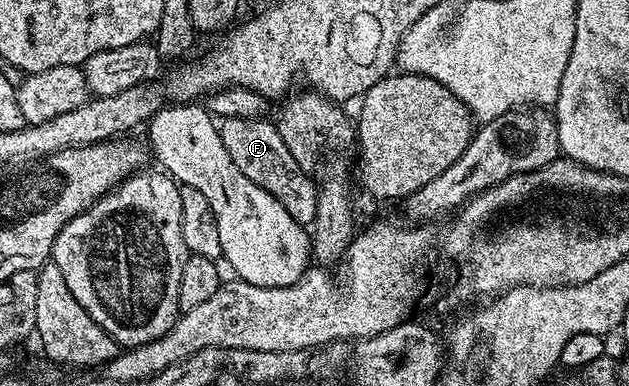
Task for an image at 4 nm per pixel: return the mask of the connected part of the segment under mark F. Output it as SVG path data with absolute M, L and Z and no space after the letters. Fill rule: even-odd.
M228 118L221 122L218 134L224 143L232 163L256 183L256 187L264 187L268 195L272 195L296 219L296 223L307 227L313 226L316 219L316 203L318 202L318 186L315 178L300 169L292 159L287 144L281 139L275 122L270 119Z

